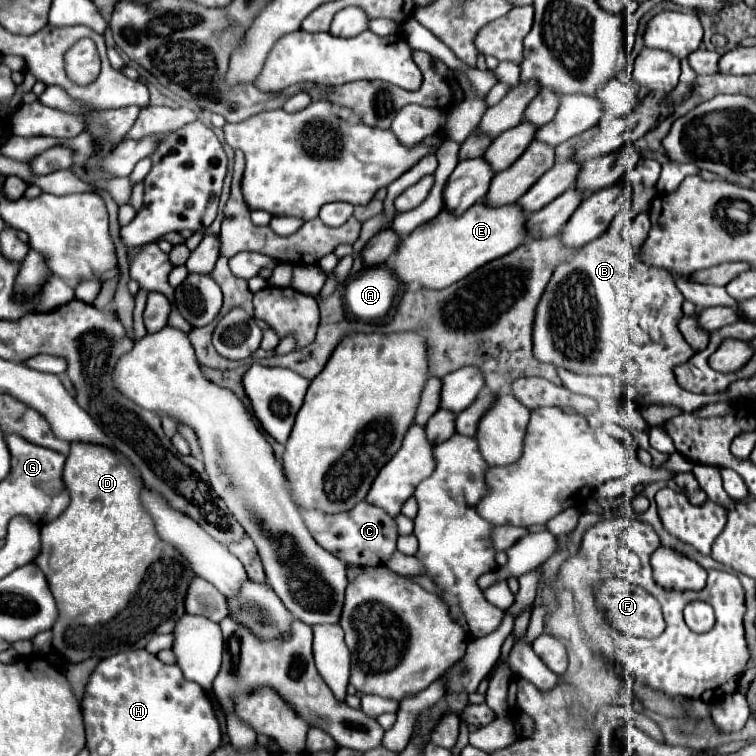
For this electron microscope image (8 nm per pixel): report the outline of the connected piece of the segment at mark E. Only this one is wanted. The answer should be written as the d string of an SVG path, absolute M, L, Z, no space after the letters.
M478 200L460 216L452 216L448 210L444 210L434 220L404 236L396 254L386 260L386 266L406 284L420 282L424 288L446 288L490 260L516 250L516 246L528 238L526 218L528 214L516 202L496 208L488 206L484 200Z

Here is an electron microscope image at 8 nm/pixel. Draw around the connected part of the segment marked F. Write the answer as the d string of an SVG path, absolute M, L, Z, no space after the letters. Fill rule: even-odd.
M606 580L602 582L602 586L598 588L598 604L602 606L602 610L606 610L606 618L620 630L620 632L630 632L634 636L644 636L644 638L656 638L658 634L662 634L662 630L666 628L664 618L662 618L662 610L656 598L647 593L640 586L628 584L626 580Z

